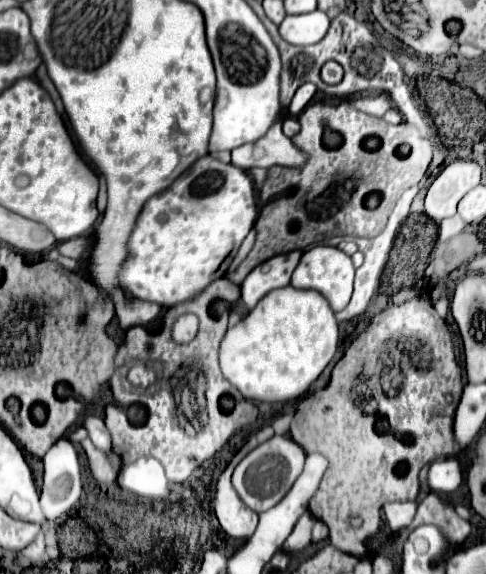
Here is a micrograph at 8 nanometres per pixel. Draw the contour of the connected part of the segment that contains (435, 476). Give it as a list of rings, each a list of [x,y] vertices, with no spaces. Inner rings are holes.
[[[448,457],[444,461],[434,461],[434,465],[430,465],[428,469],[426,481],[428,481],[428,489],[440,489],[442,493],[454,493],[462,483],[458,461],[454,457]]]

